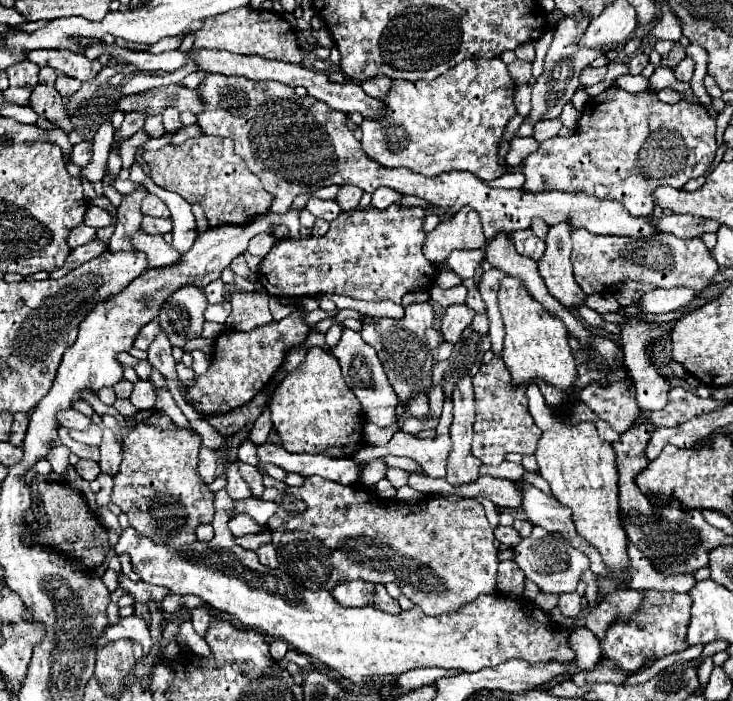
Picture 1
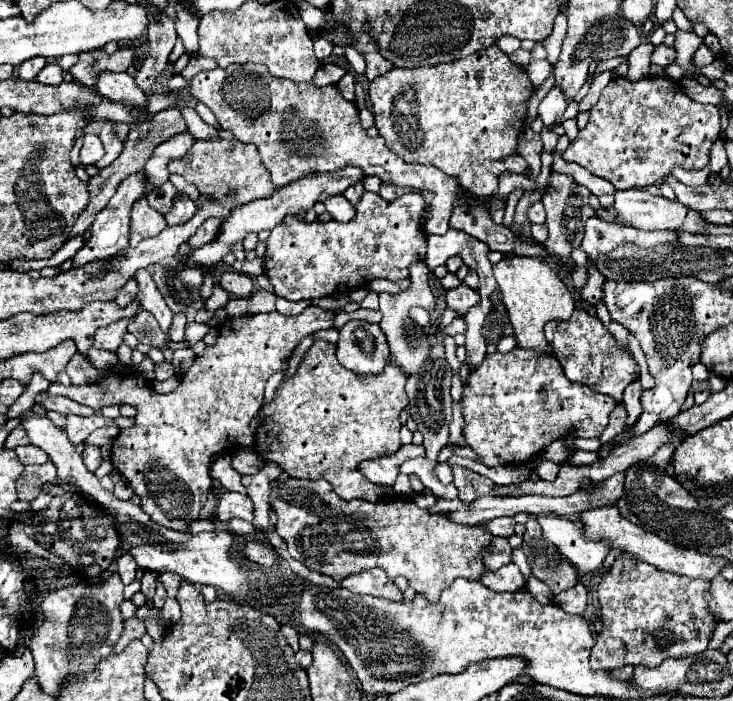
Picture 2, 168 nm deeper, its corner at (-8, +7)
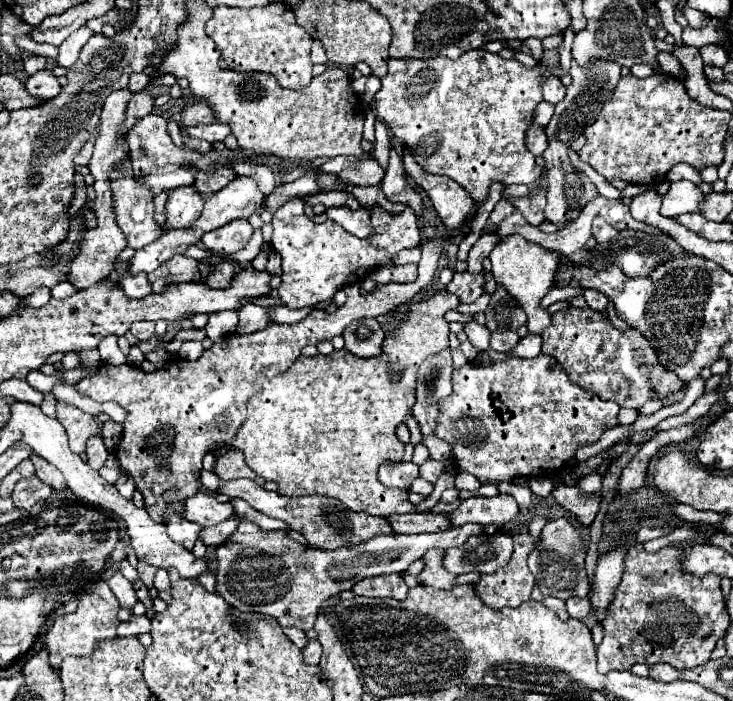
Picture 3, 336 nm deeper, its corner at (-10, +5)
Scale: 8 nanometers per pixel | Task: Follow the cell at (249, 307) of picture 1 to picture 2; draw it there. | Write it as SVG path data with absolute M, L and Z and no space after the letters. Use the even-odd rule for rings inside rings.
M222 273L220 287L240 299L252 297L252 279L244 273Z

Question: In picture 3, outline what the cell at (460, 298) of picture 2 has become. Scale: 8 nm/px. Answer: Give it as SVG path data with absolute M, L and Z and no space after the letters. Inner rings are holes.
M462 271L454 273L454 279L446 285L446 289L456 293L462 303L474 303L480 295L484 295L484 283L484 273L474 275L470 271Z

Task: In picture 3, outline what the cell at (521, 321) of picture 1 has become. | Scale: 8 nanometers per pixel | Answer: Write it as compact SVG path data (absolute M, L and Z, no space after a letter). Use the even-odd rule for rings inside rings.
M508 235L500 239L500 243L494 247L490 253L492 261L492 275L496 283L508 289L510 295L514 295L528 315L528 331L532 333L542 333L544 327L550 325L550 313L540 305L540 299L554 287L554 273L558 269L558 259L560 253L552 249L544 249L538 243L530 243L520 235Z

